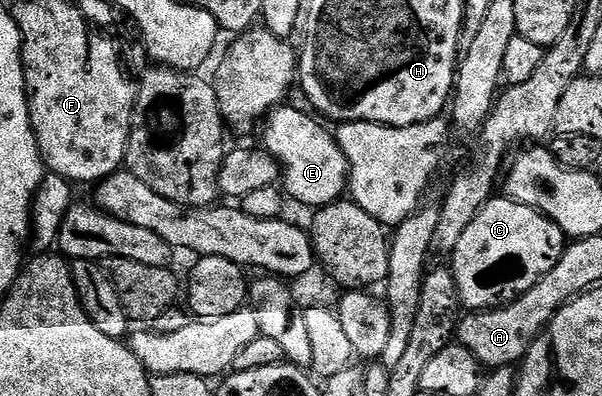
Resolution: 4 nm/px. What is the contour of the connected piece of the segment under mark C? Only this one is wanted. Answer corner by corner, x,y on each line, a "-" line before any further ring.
495,195
471,219
471,227
463,231
451,254
451,268
461,304
466,310
502,309
519,299
563,255
567,244
565,232
547,215
535,211
504,195

